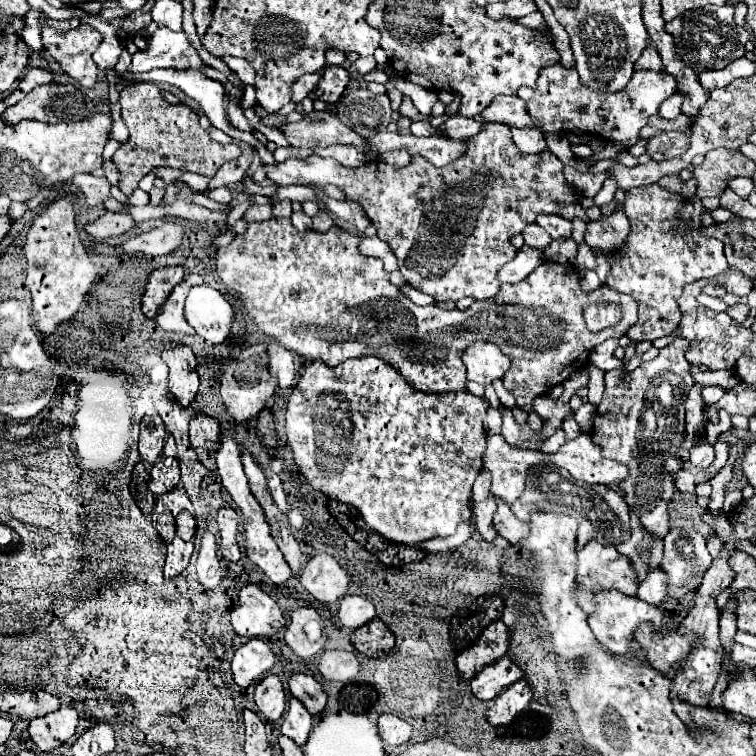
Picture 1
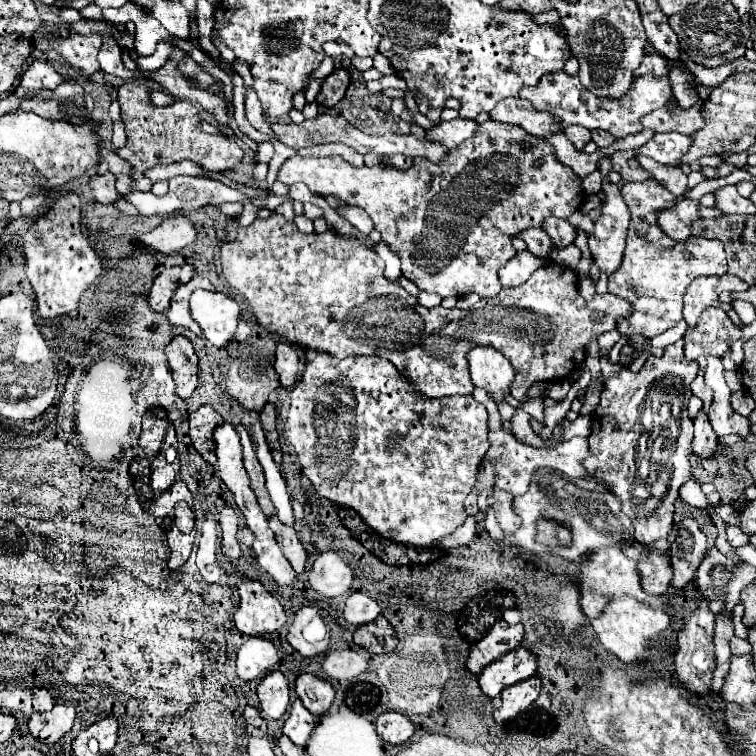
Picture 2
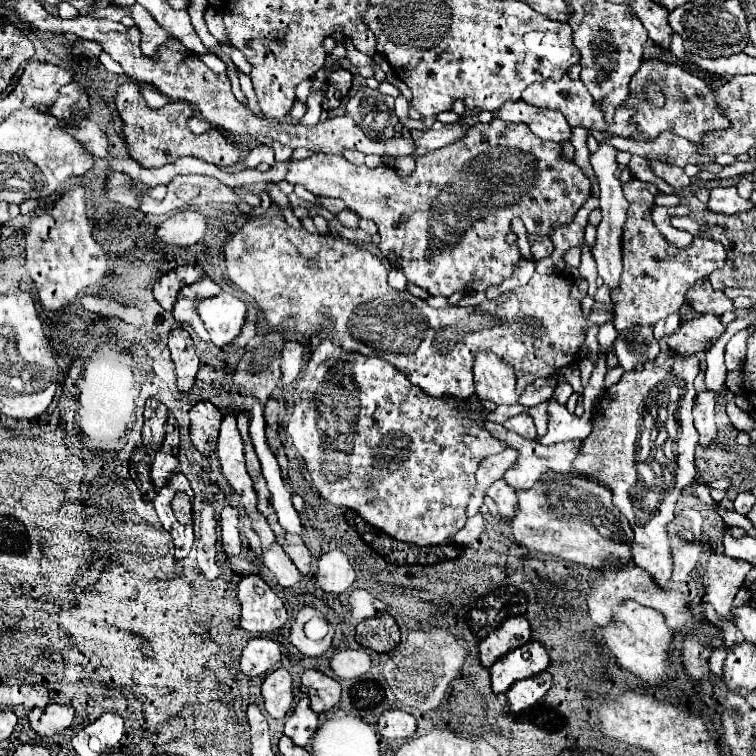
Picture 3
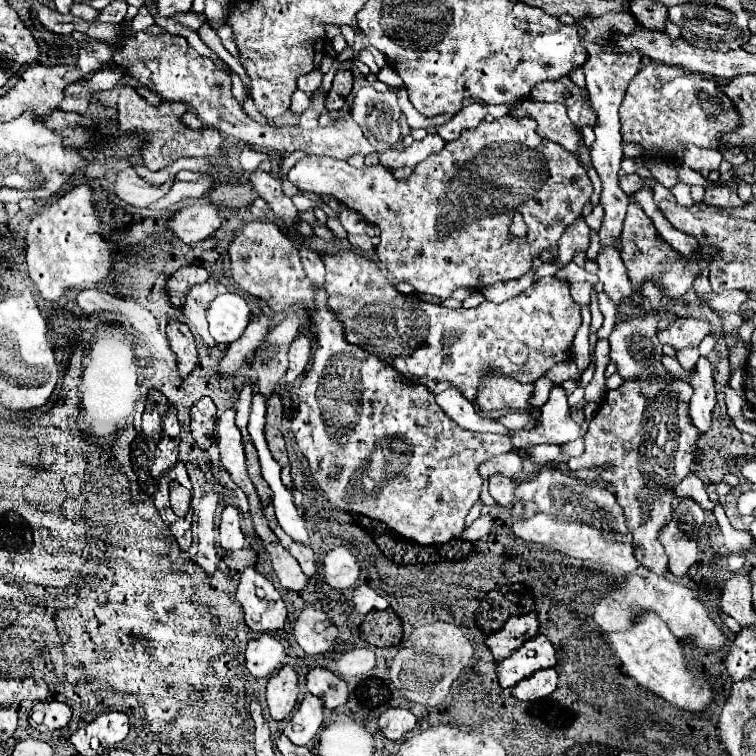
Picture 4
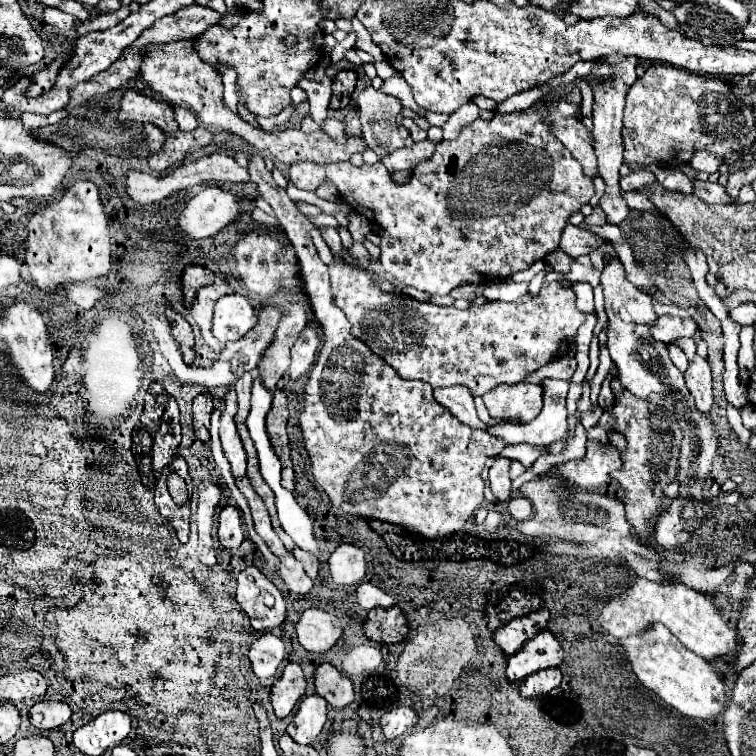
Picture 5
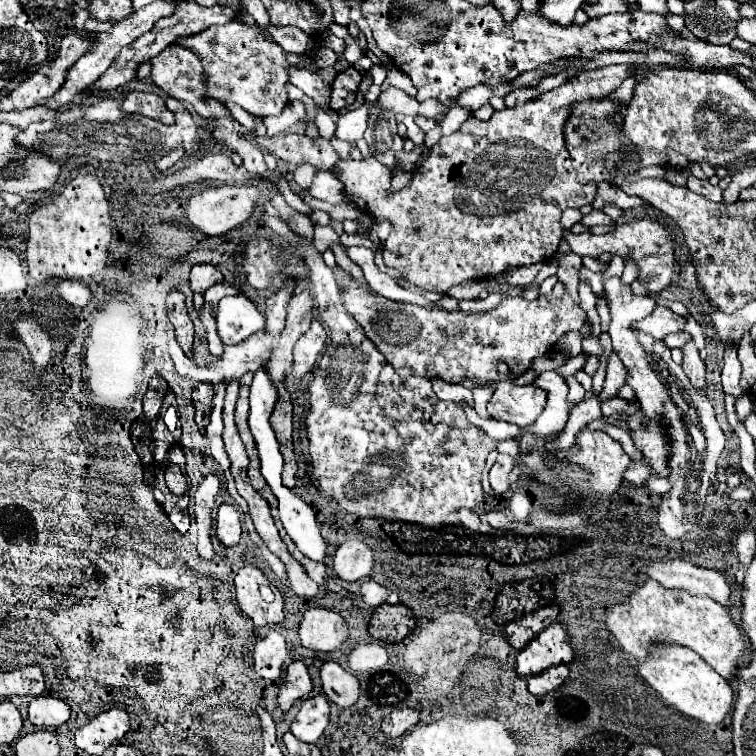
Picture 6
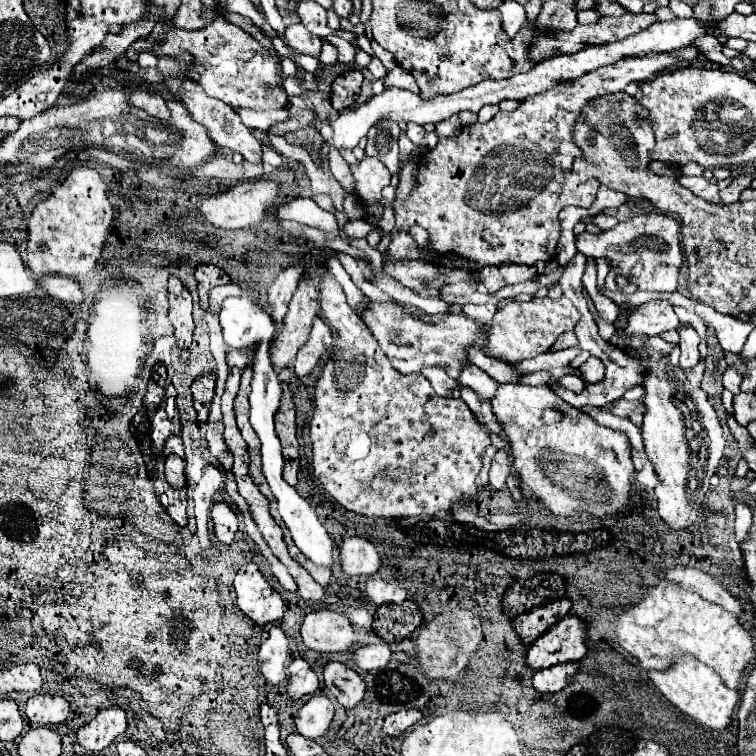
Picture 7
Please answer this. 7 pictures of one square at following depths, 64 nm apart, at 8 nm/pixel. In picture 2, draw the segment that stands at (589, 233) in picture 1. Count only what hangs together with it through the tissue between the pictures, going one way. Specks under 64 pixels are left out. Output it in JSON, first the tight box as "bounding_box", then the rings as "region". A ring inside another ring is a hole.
{"bounding_box":[588,182,630,274],"region":[[[604,182],[602,188],[608,200],[604,202],[602,216],[594,222],[594,230],[588,234],[588,246],[600,270],[606,270],[606,274],[612,274],[620,266],[620,260],[624,254],[630,212],[628,212],[628,206],[624,204],[624,198],[618,186]]]}

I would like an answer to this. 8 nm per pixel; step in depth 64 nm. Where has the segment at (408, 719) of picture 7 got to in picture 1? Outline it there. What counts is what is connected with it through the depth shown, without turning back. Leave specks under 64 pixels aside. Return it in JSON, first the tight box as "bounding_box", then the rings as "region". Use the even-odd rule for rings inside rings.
{"bounding_box":[378,714,412,746],"region":[[[382,714],[378,718],[378,732],[384,742],[388,742],[392,746],[400,746],[410,740],[412,726],[394,714]]]}

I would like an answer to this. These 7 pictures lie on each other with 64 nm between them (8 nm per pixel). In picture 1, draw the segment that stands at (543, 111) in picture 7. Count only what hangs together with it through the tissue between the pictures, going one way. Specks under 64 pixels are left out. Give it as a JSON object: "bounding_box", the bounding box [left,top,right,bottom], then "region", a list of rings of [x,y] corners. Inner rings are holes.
{"bounding_box":[264,122,574,304],"region":[[[494,122],[486,124],[484,132],[468,140],[468,150],[464,156],[442,168],[430,164],[418,154],[414,154],[412,162],[404,168],[394,168],[382,160],[368,160],[358,168],[344,168],[334,158],[320,156],[310,156],[306,160],[290,158],[280,164],[264,166],[266,178],[278,186],[334,184],[344,190],[348,200],[356,200],[364,208],[370,222],[378,230],[376,236],[388,242],[390,250],[398,258],[398,268],[404,280],[412,288],[430,294],[436,304],[450,300],[458,302],[464,296],[472,296],[474,300],[490,300],[500,288],[496,278],[498,270],[516,256],[516,248],[510,242],[514,234],[524,230],[524,242],[540,250],[552,242],[548,232],[534,224],[534,220],[538,214],[558,214],[564,204],[574,204],[572,188],[568,186],[562,168],[564,164],[552,152],[544,152],[544,156],[520,156],[512,144],[512,138],[508,136],[508,126]]]}

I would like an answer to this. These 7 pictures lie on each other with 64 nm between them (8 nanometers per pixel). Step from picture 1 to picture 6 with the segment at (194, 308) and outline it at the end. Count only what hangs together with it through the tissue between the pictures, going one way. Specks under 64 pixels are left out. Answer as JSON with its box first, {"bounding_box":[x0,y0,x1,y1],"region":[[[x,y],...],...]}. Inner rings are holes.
{"bounding_box":[216,296,266,344],"region":[[[226,296],[218,302],[216,326],[218,336],[224,344],[238,344],[250,334],[262,330],[266,324],[264,314],[244,296]]]}

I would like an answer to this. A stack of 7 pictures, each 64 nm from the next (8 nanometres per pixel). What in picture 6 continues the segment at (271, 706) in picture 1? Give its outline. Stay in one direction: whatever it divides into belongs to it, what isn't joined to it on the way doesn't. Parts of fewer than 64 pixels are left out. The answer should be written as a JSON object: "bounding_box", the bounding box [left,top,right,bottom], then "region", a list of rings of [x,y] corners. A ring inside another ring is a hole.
{"bounding_box":[278,662,312,712],"region":[[[292,662],[286,668],[286,676],[282,680],[282,684],[278,686],[278,708],[282,712],[288,712],[292,708],[292,704],[300,698],[306,698],[312,690],[312,680],[310,674],[304,666],[304,662]]]}

